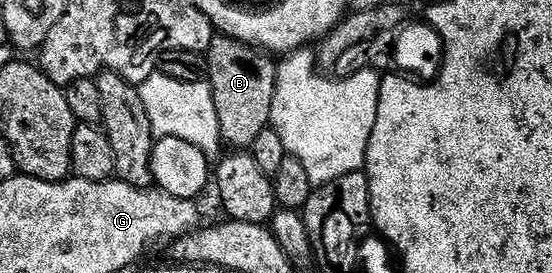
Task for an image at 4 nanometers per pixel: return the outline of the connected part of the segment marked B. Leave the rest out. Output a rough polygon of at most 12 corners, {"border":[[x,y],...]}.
{"border":[[212,35],[207,81],[222,143],[250,151],[270,125],[278,63]]}

